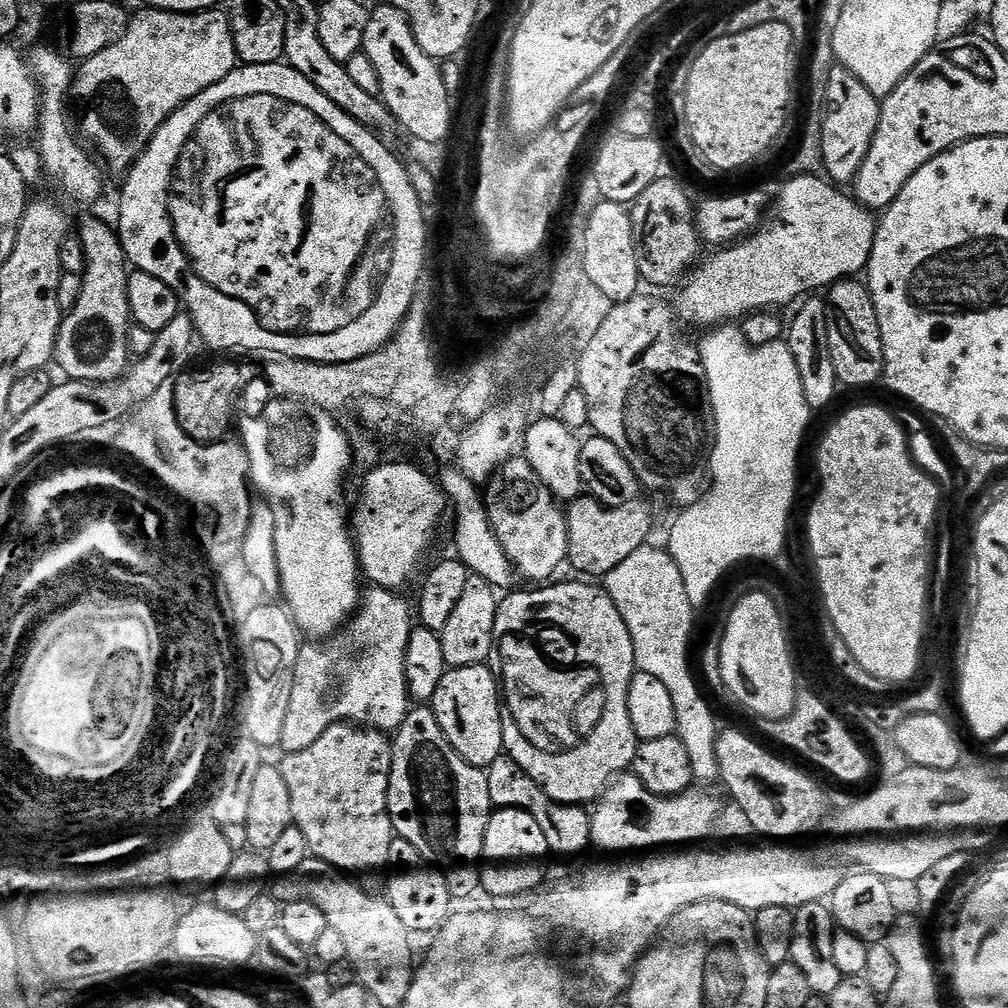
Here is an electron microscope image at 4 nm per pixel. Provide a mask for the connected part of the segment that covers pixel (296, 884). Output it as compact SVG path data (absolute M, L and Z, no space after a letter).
M315 858L303 860L298 865L298 872L301 872L301 876L296 876L297 874L284 874L277 879L280 881L270 888L270 893L274 899L278 900L281 905L302 899L314 902L314 906L318 906L318 910L322 910L326 914L328 927L338 930L338 934L342 934L342 942L346 946L346 954L348 955L347 962L353 966L364 964L363 987L372 994L384 992L385 998L393 1000L393 1002L403 1000L412 985L414 960L412 964L412 944L408 941L410 933L406 926L402 926L402 918L398 918L398 914L395 912L392 903L383 895L371 896L366 889L359 888L352 881L355 879L330 870L328 865L322 860Z

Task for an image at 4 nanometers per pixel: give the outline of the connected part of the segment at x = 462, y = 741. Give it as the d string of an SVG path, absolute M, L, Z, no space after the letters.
M483 663L448 668L442 682L438 682L438 690L431 698L431 703L437 709L445 708L456 715L456 720L460 723L460 737L455 737L455 750L462 759L481 770L487 769L504 751L500 721L502 688L498 683L497 673L493 669L492 673L488 667L487 663Z

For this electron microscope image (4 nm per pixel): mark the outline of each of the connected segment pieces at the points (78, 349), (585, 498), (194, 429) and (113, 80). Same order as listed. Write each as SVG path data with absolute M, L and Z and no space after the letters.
M88 216L80 226L78 238L83 242L85 271L81 279L78 302L75 303L60 322L54 353L55 363L60 363L63 374L69 380L89 380L104 384L108 380L119 380L130 367L128 351L128 329L131 323L128 296L128 263L119 233L105 219Z
M581 495L579 500L571 501L567 505L568 520L568 555L567 563L572 563L573 573L584 578L602 578L614 566L619 566L625 558L630 558L634 550L645 547L649 543L648 535L652 532L652 508L646 501L634 498L630 502L622 502L613 508L605 508L599 500L591 495Z
M216 364L212 372L188 372L175 381L172 394L172 411L175 413L177 424L185 436L197 444L214 444L225 439L228 423L231 422L232 404L236 392L244 388L252 380L252 368L244 364L235 368L232 364Z
M150 7L143 11L129 19L123 36L119 36L110 47L79 65L70 89L73 97L80 96L80 108L84 111L80 120L83 139L112 164L135 164L157 130L186 101L222 82L222 78L238 67L235 38L227 11L165 12L163 8Z

